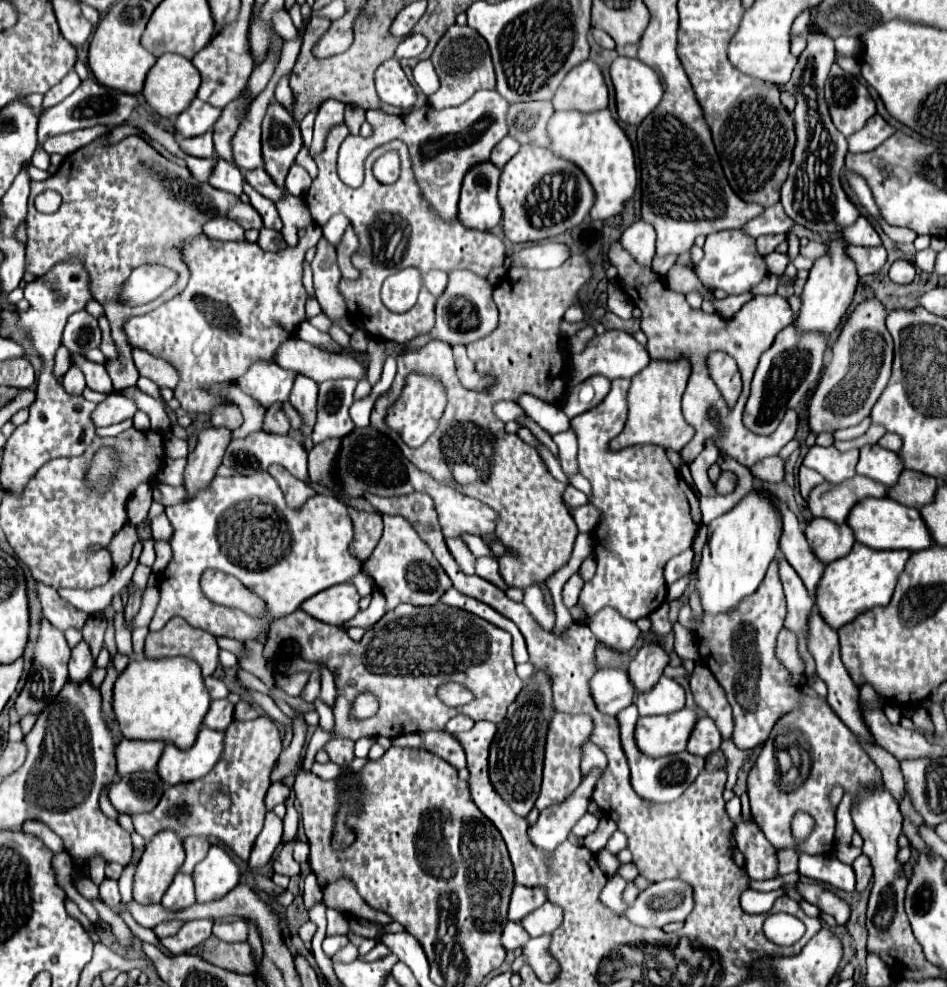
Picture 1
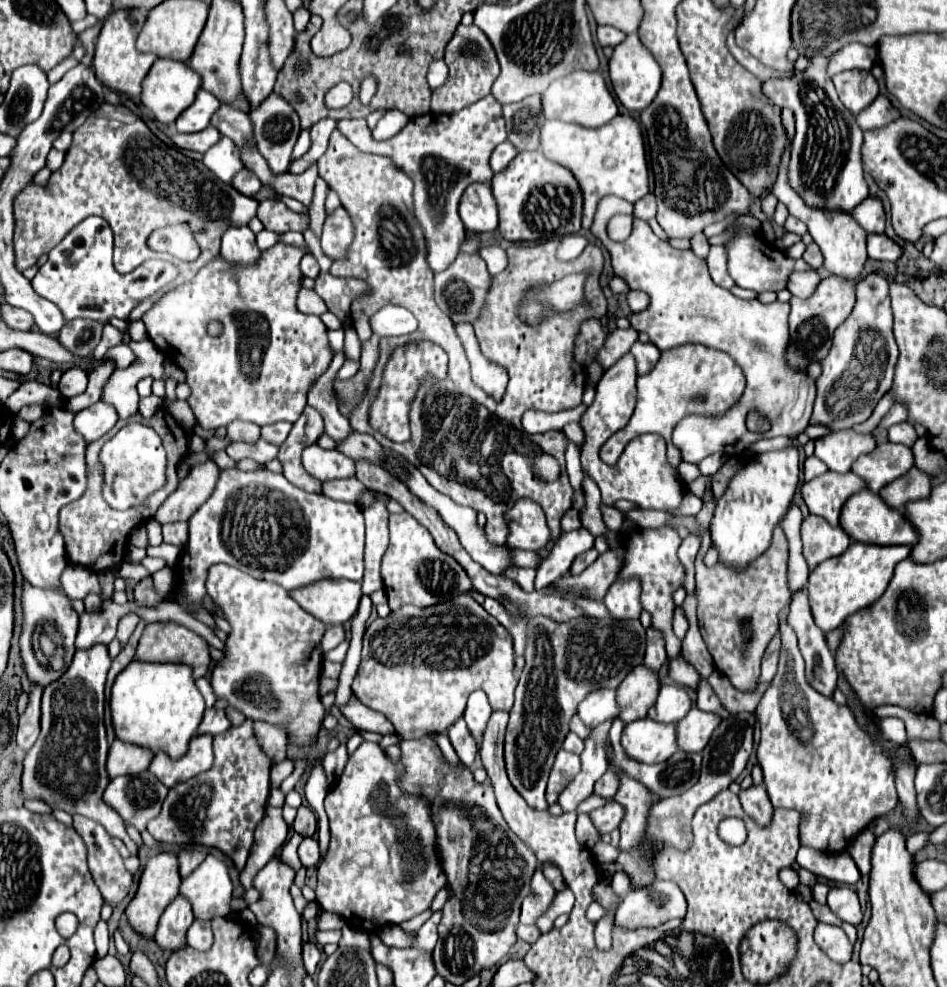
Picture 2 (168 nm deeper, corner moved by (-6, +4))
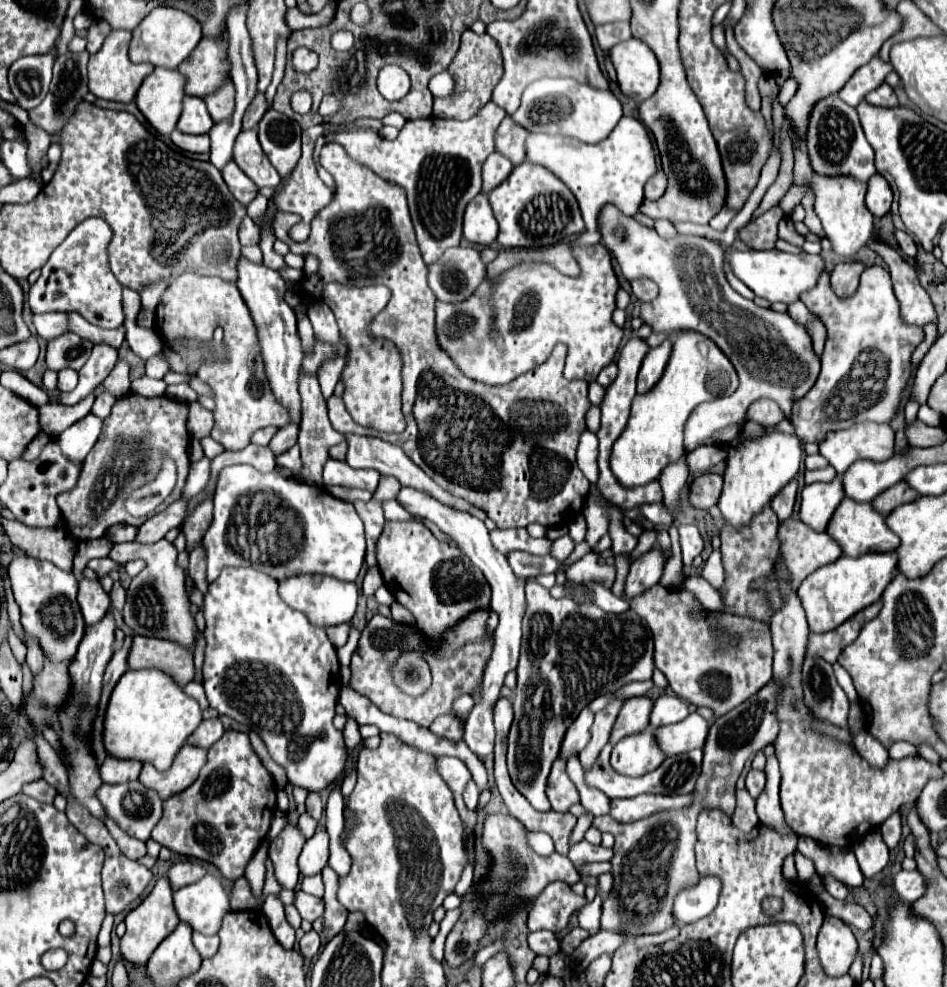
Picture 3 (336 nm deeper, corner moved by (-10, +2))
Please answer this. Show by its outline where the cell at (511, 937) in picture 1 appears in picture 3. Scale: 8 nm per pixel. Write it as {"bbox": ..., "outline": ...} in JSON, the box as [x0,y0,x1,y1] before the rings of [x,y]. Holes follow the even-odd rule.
{"bbox":[528,930,560,956],"outline":[[[538,930],[538,932],[530,932],[528,936],[528,944],[536,954],[544,954],[544,956],[552,956],[560,952],[560,942],[556,938],[554,932],[550,930]]]}

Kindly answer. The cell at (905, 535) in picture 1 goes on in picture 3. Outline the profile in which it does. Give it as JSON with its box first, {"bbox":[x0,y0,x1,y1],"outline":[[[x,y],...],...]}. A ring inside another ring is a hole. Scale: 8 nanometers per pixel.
{"bbox":[826,498,900,556],"outline":[[[852,498],[842,500],[838,506],[838,512],[834,512],[834,520],[830,522],[830,528],[826,530],[842,544],[842,550],[846,556],[860,556],[866,552],[894,552],[900,546],[900,538],[894,536],[894,532],[886,526],[886,520],[880,512],[874,510],[870,502],[856,502]]]}

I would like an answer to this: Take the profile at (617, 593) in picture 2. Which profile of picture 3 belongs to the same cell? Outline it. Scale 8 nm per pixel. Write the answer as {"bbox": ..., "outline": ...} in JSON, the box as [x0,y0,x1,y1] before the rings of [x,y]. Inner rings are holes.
{"bbox":[624,552,662,598],"outline":[[[648,552],[644,556],[640,556],[636,562],[630,564],[630,572],[624,584],[624,596],[626,598],[636,598],[642,592],[646,592],[648,588],[652,588],[654,584],[658,584],[660,576],[662,576],[662,556],[658,556],[658,552]]]}

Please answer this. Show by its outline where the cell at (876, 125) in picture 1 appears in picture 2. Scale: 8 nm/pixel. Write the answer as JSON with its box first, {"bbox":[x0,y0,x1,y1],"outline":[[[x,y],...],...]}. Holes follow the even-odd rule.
{"bbox":[856,94,900,130],"outline":[[[878,94],[878,98],[866,110],[862,110],[862,114],[856,116],[856,120],[858,120],[858,124],[860,124],[862,130],[882,128],[882,126],[886,126],[888,122],[892,122],[896,118],[900,118],[898,110],[882,94]]]}

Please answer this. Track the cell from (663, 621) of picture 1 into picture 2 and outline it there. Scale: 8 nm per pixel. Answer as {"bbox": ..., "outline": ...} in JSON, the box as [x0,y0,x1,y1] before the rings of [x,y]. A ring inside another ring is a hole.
{"bbox":[644,628,666,670],"outline":[[[648,628],[646,632],[646,658],[644,666],[650,666],[652,670],[660,670],[660,666],[666,662],[666,650],[664,650],[664,640],[662,634],[654,628]]]}

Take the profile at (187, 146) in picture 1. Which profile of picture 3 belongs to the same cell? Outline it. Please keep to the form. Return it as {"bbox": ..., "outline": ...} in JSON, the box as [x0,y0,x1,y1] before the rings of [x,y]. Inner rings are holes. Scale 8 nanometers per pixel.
{"bbox":[170,130,210,152],"outline":[[[174,130],[170,134],[172,142],[186,150],[186,152],[208,152],[210,150],[210,136],[208,134],[200,134],[200,136],[190,136],[190,134],[182,134],[178,130]]]}

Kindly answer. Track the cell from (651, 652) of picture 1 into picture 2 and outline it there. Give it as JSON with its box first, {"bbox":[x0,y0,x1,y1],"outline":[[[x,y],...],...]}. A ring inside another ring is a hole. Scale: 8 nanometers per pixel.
{"bbox":[616,666,658,724],"outline":[[[636,666],[616,690],[620,706],[618,718],[622,718],[626,724],[644,718],[648,714],[648,708],[656,702],[658,690],[658,674],[646,666]]]}

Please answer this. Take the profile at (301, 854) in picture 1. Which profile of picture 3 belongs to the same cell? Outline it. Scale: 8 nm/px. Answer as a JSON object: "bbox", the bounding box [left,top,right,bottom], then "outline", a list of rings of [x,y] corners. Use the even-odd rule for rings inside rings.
{"bbox":[298,830,328,876],"outline":[[[318,830],[302,848],[298,868],[304,876],[318,874],[328,862],[328,834],[326,830]]]}

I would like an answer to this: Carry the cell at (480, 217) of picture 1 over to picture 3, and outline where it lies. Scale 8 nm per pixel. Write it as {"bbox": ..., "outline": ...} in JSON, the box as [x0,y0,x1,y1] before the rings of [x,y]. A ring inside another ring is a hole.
{"bbox":[464,194,498,244],"outline":[[[478,194],[464,212],[464,238],[474,244],[492,244],[498,234],[498,224],[488,202],[488,196]]]}

